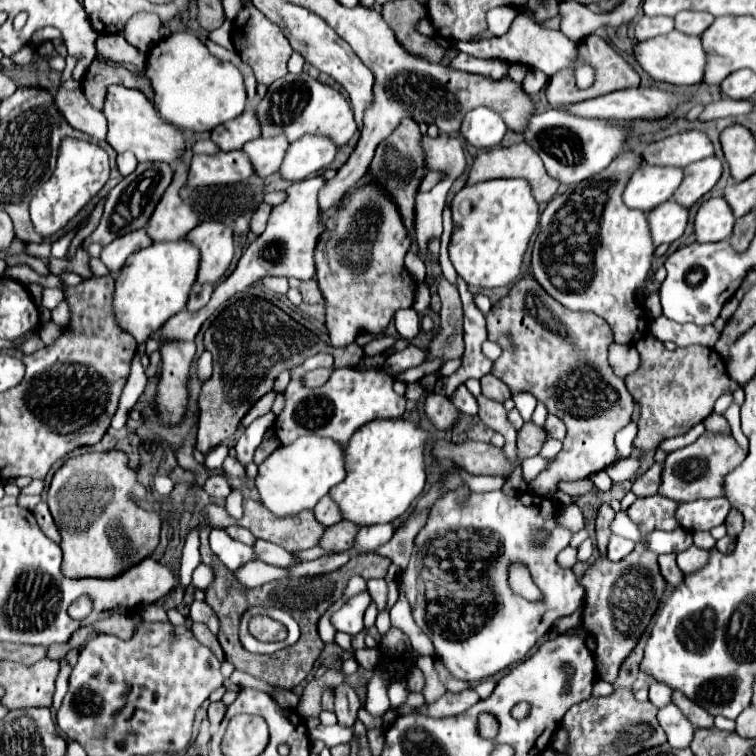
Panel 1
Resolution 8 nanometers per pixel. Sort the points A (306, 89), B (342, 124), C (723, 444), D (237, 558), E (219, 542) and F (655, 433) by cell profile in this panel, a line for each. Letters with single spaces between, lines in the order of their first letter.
A B
C
D E
F

